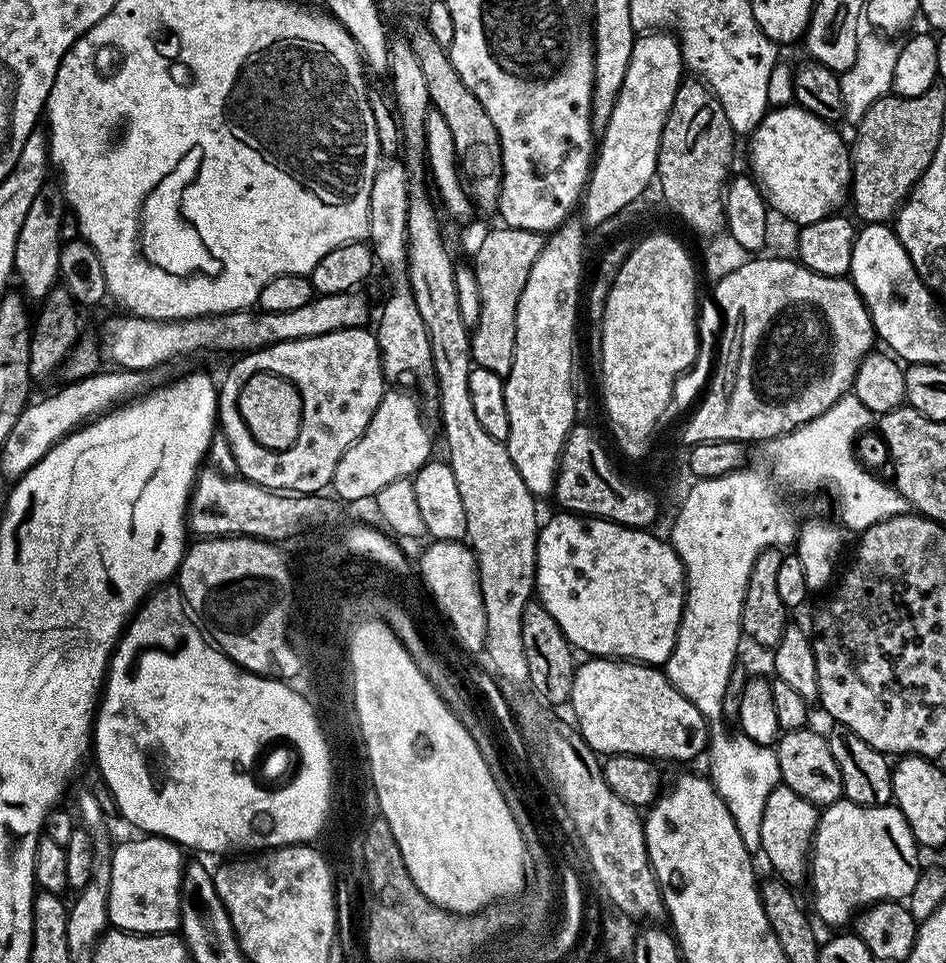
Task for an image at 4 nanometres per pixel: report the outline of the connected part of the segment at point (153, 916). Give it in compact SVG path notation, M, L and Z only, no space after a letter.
M144 834L139 838L141 840L128 840L113 847L108 891L109 925L122 932L176 932L180 926L180 883L186 863L185 853L181 845L164 836Z

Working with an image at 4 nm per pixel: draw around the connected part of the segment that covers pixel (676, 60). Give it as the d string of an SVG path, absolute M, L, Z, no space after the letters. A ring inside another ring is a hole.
M653 30L637 35L626 79L622 81L622 90L618 90L618 102L614 102L610 122L602 130L604 137L601 140L599 137L598 151L588 174L588 186L582 197L585 225L595 226L623 208L635 205L651 184L653 187L662 126L666 126L674 94L685 72L679 39L671 31Z

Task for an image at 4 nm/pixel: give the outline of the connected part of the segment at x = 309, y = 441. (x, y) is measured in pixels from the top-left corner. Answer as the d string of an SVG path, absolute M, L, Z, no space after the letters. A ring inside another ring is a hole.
M364 326L339 328L310 338L270 344L233 360L236 361L232 369L218 384L218 428L228 439L237 473L252 484L275 488L277 492L323 493L331 485L338 458L342 458L366 426L370 426L370 418L374 418L374 410L378 410L378 402L382 402L386 391L386 369L375 331ZM258 368L270 368L270 374L290 384L298 396L298 430L288 448L262 448L256 438L246 432L236 412L234 396L238 384L244 384L244 374Z

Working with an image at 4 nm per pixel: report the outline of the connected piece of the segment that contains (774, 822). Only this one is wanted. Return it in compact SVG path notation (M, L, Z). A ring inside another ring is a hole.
M783 786L775 788L766 798L766 810L762 810L762 842L760 852L772 863L777 877L789 886L805 883L810 872L810 853L812 839L816 837L816 823L820 820L820 812L816 805L806 802L802 794L794 794L794 790Z

